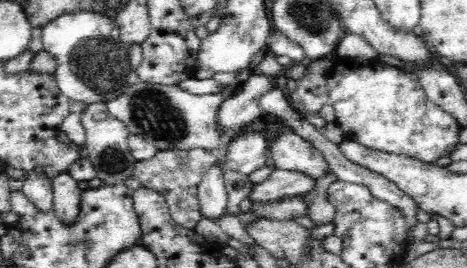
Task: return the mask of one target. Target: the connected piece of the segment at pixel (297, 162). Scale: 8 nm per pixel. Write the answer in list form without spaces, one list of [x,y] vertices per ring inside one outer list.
[[[294,131],[278,135],[272,141],[270,151],[276,163],[273,169],[300,172],[314,181],[331,173],[323,154]]]

